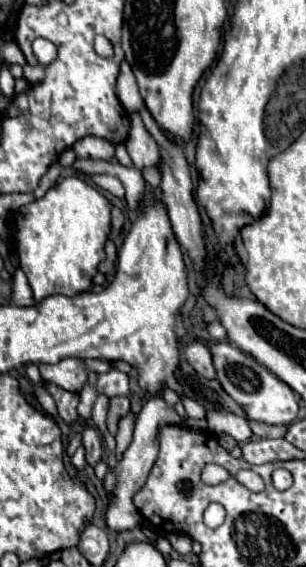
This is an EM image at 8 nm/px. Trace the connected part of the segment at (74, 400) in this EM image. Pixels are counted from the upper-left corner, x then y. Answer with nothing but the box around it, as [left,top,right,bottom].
[44,382,80,426]

